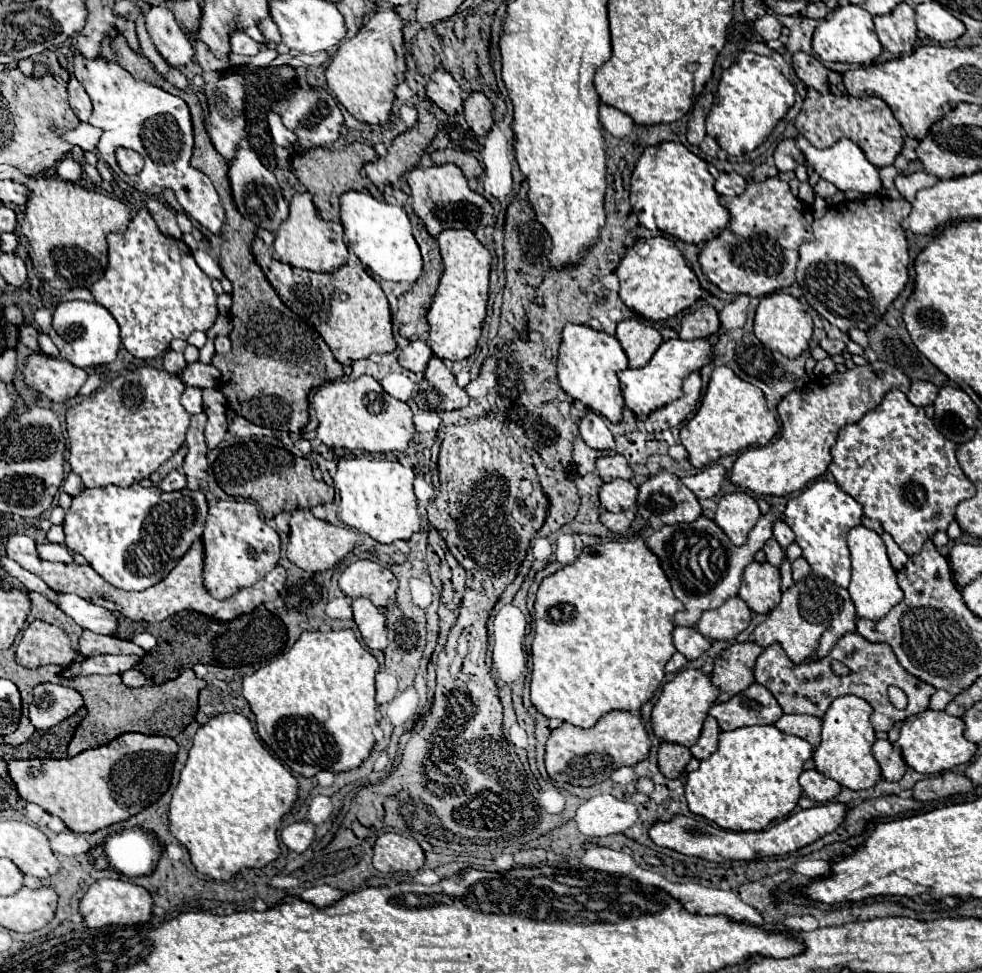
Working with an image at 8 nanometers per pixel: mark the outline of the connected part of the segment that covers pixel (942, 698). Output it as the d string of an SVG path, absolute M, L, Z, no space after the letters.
M940 689L940 691L936 691L932 697L930 697L930 709L944 709L950 701L954 699L954 695L950 695L948 691L944 691L944 689Z

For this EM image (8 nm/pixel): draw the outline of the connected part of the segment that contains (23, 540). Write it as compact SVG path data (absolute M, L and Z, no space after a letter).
M14 535L10 537L10 541L6 543L6 555L10 559L14 559L20 567L24 567L26 571L38 575L44 583L48 583L48 587L52 587L54 591L62 591L62 593L76 593L82 599L94 603L94 605L102 605L108 607L110 611L118 611L120 615L132 619L132 621L146 621L146 623L156 623L156 621L164 621L166 617L182 611L182 609L190 609L190 611L198 611L202 615L214 617L218 621L230 621L238 615L250 613L254 611L258 605L274 601L280 595L280 589L284 587L286 581L286 569L282 565L276 565L270 573L266 573L266 577L262 577L258 583L254 583L252 587L240 589L238 593L234 593L228 599L214 599L206 587L204 587L204 579L202 579L202 567L204 567L204 547L202 541L194 541L190 551L180 559L180 563L156 585L152 585L150 589L132 593L132 591L122 591L112 587L110 583L106 583L90 565L76 565L76 563L50 563L50 561L42 561L36 555L34 549L34 541L26 535Z

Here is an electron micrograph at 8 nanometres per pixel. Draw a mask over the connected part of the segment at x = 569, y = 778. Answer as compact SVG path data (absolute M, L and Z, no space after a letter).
M610 711L600 717L590 729L580 729L570 723L562 723L552 729L546 741L546 771L556 783L570 783L574 787L592 787L606 781L616 769L636 765L648 757L650 739L640 715L628 711Z

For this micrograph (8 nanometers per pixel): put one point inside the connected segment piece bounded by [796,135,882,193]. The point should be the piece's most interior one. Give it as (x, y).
(843, 164)

